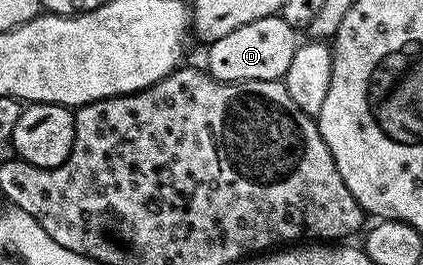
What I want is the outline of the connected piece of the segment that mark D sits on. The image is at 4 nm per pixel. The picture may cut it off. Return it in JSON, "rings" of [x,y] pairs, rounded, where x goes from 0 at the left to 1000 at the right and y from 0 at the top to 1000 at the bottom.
{"rings":[[[664,60],[596,75],[596,91],[577,91],[577,106],[558,106],[558,121],[539,121],[539,136],[520,136],[520,151],[494,162],[496,208],[485,245],[492,275],[522,309],[655,309],[674,298],[681,242],[690,242],[704,170],[707,117],[693,113]]]}

